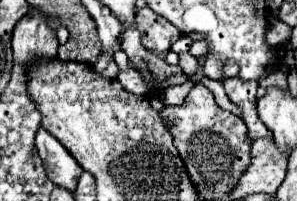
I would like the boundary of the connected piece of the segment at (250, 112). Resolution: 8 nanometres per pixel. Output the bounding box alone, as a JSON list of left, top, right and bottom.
[224,77,272,139]

